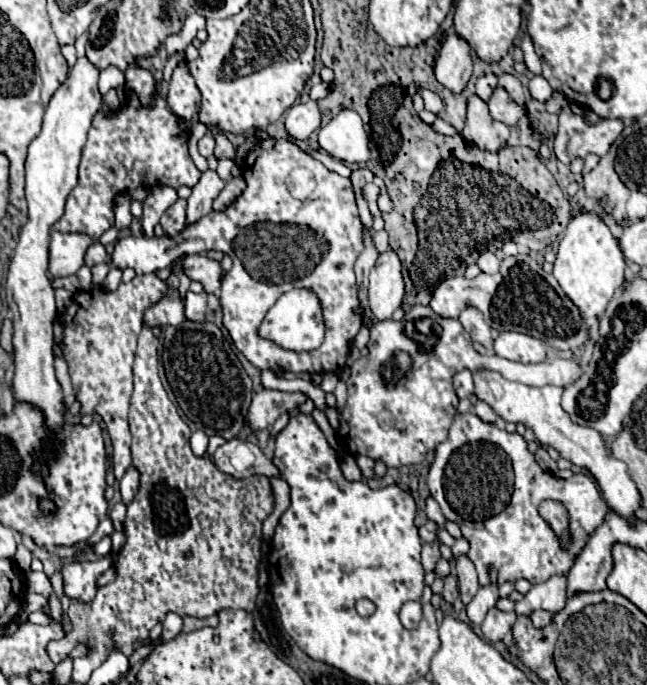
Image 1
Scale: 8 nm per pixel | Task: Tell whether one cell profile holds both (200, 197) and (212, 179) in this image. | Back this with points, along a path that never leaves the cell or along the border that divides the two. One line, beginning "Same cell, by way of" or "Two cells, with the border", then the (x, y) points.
Same cell, by way of (211, 191)

